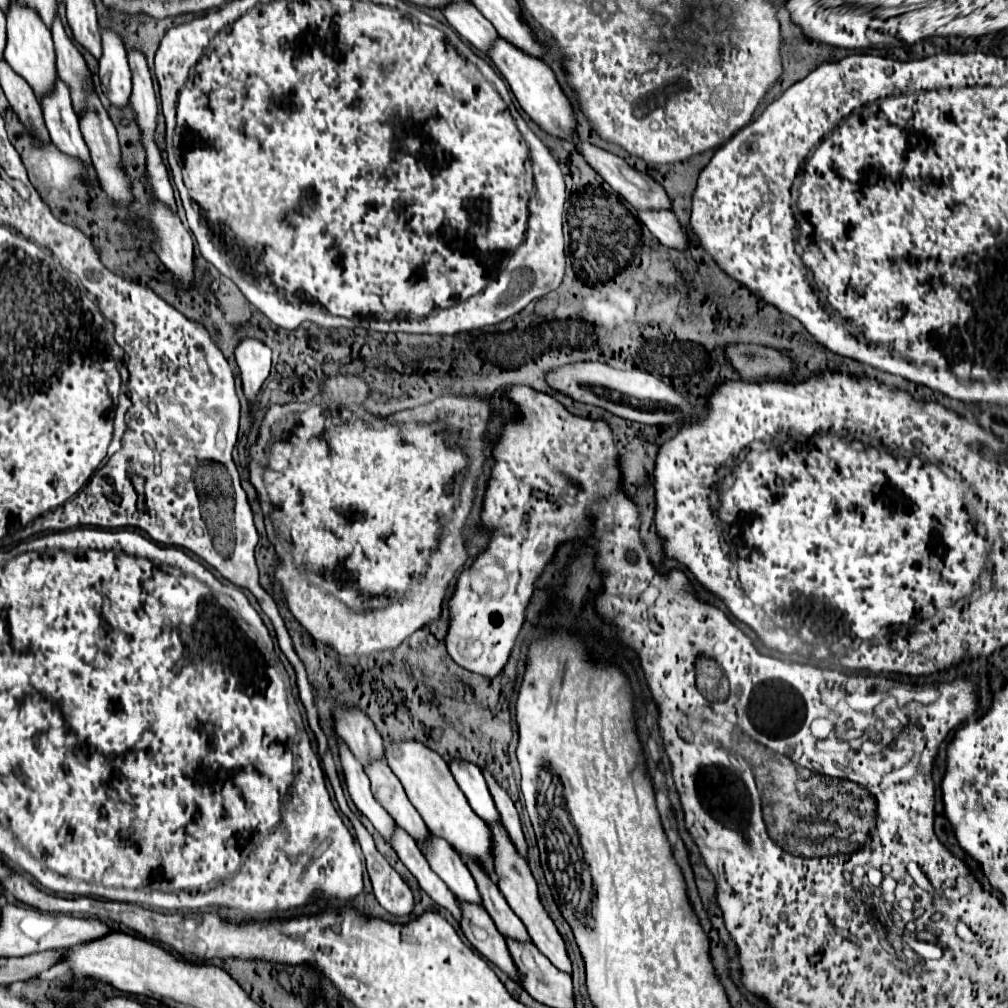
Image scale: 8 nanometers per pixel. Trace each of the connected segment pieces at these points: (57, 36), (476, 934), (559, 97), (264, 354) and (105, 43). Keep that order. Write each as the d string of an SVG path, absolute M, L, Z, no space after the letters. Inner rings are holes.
M56 14L54 22L52 22L52 40L54 40L54 50L56 50L56 70L60 74L60 78L64 78L64 82L70 86L72 90L72 100L74 100L74 110L76 114L80 114L82 106L80 102L84 102L82 94L84 94L84 80L82 76L86 74L86 62L82 58L82 54L78 52L78 48L74 46L74 42L68 38L68 34L64 32L64 26L60 22L60 16Z
M460 904L460 906L464 910L464 918L462 918L460 926L462 926L468 942L486 960L496 964L504 974L508 974L516 984L520 984L522 974L514 966L508 944L504 942L504 936L494 928L494 922L490 920L488 912L476 904Z
M504 38L494 40L494 44L486 52L486 56L492 60L492 64L498 68L498 72L508 82L508 86L514 92L514 96L516 96L518 104L522 106L522 110L540 128L544 128L548 134L552 134L556 138L562 138L562 140L568 136L568 132L574 130L574 112L572 112L572 106L570 106L568 98L564 96L560 84L556 82L554 72L540 58L526 54L524 50L512 46Z
M246 336L236 344L234 350L238 368L240 368L240 378L242 378L242 388L248 400L254 400L262 382L270 374L272 366L272 350L258 338Z
M100 26L102 56L100 56L100 88L116 106L126 106L132 90L126 48L112 26Z

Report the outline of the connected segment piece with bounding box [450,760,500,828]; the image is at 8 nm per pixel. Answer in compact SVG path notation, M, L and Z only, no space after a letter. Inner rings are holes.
M454 760L450 764L450 772L454 776L454 780L458 782L460 790L466 794L472 810L490 826L494 828L494 824L500 824L500 816L498 810L494 808L494 800L486 788L486 780L480 772L478 766L470 764L470 762L462 762L462 760Z

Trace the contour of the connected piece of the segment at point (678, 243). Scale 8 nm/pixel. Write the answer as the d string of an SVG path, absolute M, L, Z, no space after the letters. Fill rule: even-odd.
M636 210L638 218L642 218L642 224L664 244L676 250L682 250L688 246L688 234L686 230L676 222L674 214L670 210Z

